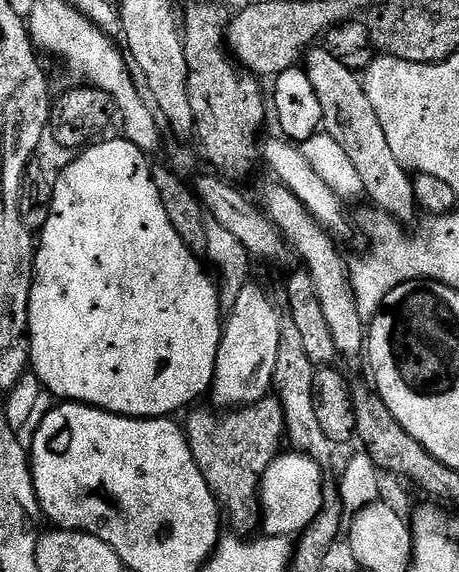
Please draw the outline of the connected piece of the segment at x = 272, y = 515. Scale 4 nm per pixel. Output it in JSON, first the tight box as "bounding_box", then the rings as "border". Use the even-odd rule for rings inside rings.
{"bounding_box":[259,452,327,537],"border":[[[287,452],[273,459],[264,478],[261,479],[259,504],[263,509],[265,536],[300,537],[301,533],[311,526],[311,522],[315,522],[327,499],[325,476],[321,473],[322,465],[306,456],[304,452]]]}

